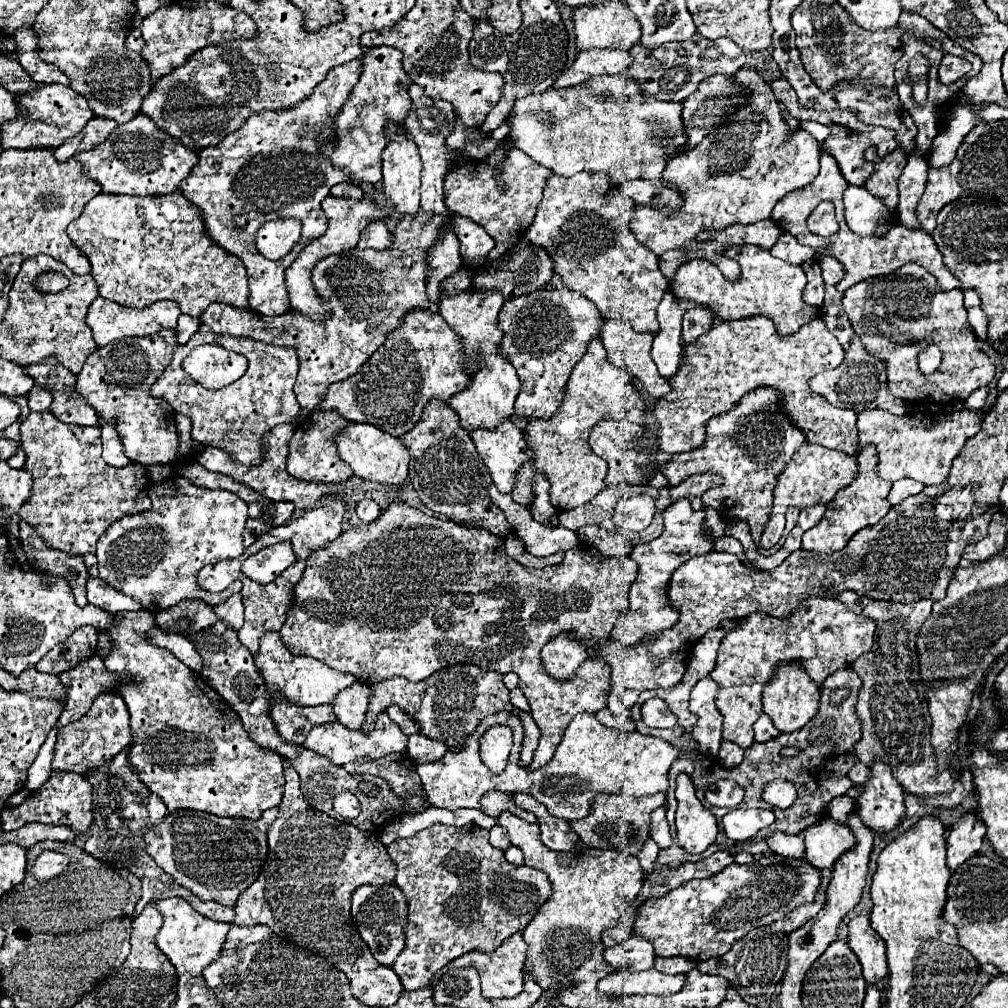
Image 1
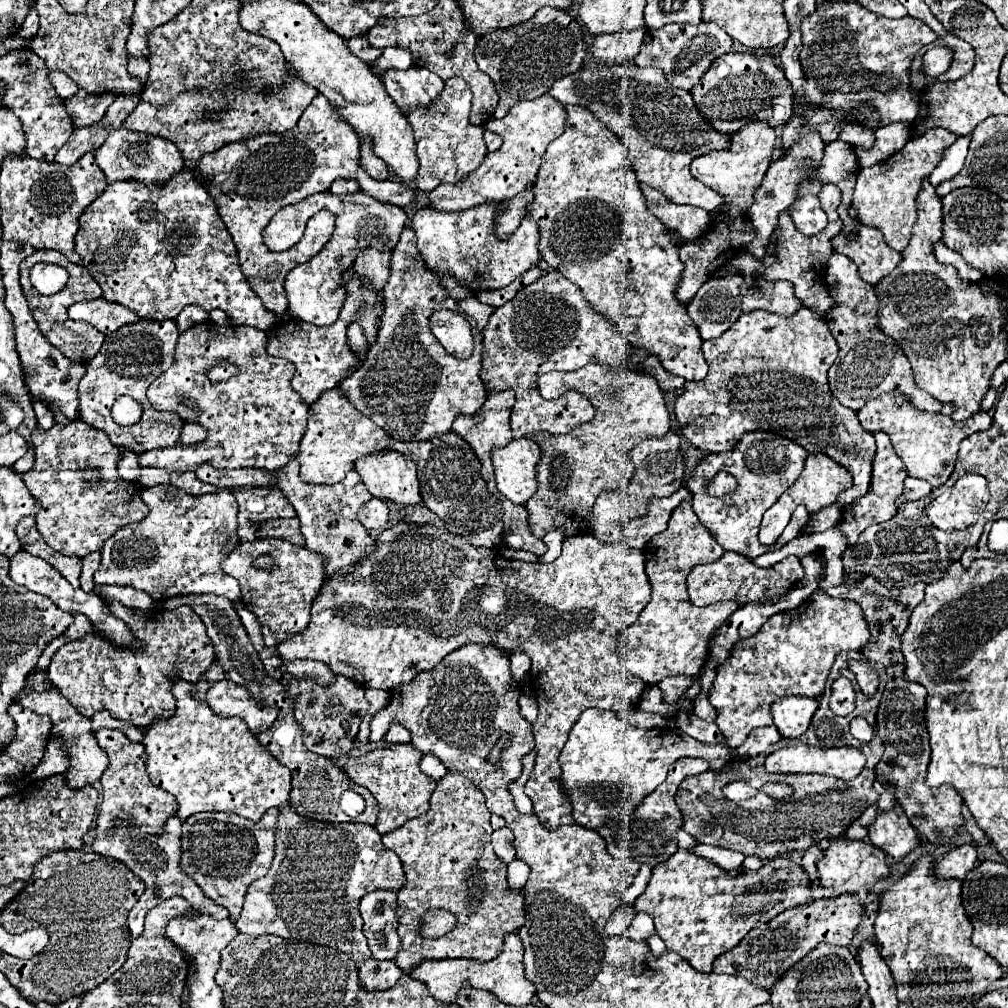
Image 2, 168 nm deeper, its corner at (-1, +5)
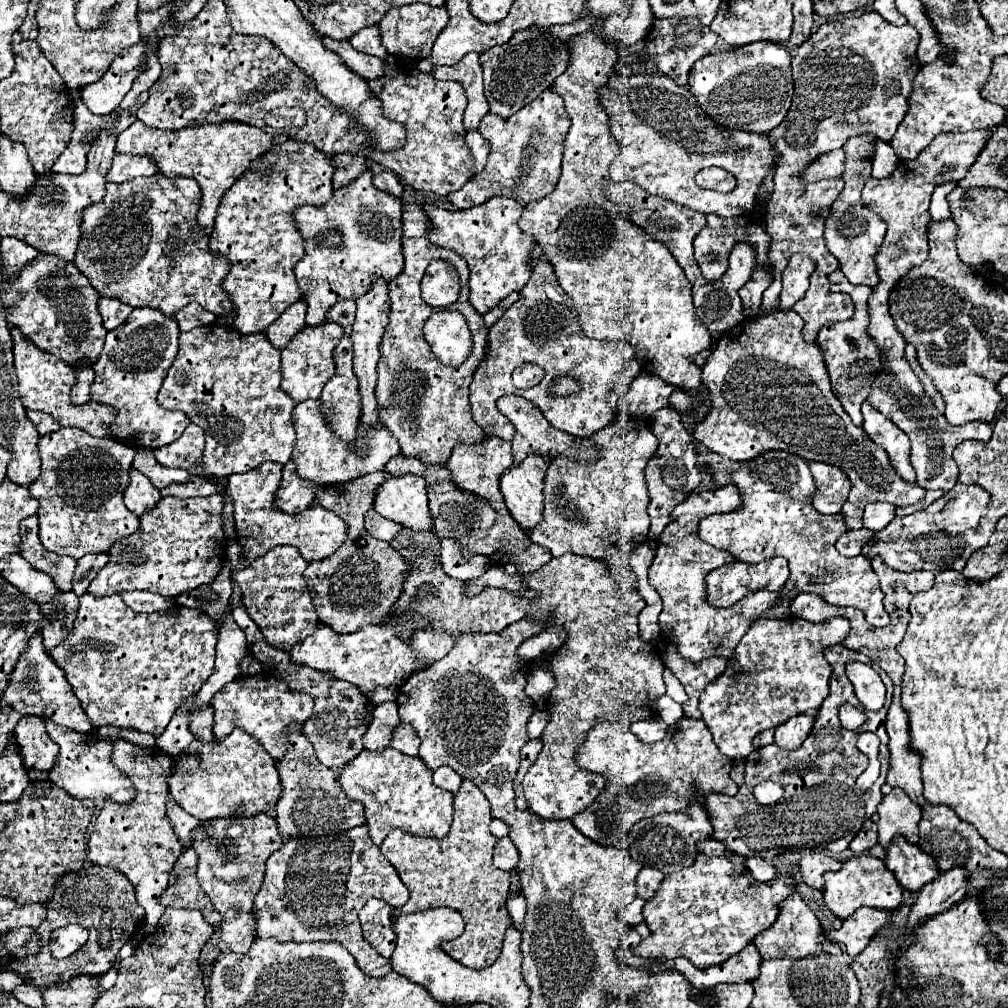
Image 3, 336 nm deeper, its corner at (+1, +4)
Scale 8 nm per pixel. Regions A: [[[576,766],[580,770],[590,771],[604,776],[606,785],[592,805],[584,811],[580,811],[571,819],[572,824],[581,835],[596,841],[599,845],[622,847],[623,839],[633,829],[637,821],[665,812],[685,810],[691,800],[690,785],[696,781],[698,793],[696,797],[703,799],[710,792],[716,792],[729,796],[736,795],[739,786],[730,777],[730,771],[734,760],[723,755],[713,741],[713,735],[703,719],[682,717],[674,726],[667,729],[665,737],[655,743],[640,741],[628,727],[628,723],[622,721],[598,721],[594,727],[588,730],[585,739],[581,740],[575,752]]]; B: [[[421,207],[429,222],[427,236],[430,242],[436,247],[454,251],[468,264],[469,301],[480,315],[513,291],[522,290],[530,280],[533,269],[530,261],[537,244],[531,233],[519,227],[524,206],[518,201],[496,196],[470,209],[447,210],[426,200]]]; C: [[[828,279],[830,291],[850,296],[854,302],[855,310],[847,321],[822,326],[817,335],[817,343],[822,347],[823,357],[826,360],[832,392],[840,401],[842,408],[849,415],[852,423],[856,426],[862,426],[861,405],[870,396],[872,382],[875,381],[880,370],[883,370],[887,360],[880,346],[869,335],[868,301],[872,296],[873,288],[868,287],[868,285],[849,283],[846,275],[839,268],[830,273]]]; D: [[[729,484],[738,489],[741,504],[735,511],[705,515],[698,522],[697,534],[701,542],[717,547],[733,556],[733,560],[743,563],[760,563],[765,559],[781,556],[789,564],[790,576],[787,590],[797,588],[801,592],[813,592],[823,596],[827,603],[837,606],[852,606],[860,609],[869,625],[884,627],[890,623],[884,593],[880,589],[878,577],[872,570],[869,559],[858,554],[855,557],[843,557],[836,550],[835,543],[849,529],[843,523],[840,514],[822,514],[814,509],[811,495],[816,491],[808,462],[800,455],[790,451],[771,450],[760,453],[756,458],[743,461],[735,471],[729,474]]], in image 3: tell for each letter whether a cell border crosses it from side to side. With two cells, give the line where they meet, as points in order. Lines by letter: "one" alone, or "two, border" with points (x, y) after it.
A: one
B: one
C: one
D: one

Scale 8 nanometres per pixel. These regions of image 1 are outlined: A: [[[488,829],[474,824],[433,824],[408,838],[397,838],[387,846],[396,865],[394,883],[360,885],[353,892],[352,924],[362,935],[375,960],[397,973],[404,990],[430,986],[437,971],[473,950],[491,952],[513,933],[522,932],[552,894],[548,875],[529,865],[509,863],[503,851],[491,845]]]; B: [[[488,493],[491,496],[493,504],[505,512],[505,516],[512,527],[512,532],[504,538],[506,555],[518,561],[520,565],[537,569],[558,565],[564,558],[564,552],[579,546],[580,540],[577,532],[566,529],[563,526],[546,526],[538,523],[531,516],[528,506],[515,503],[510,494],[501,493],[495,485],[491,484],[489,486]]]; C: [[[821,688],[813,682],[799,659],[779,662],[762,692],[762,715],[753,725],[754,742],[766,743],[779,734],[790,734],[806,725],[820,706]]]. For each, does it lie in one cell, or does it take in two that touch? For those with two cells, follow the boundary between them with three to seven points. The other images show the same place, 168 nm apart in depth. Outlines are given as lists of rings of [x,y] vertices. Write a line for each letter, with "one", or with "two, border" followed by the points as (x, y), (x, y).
A: two, border (394, 881), (407, 901), (407, 922), (403, 934), (404, 946), (392, 963), (392, 966)
B: two, border (512, 532), (521, 539), (530, 553), (537, 556), (563, 552)
C: two, border (762, 712), (772, 720), (782, 733)

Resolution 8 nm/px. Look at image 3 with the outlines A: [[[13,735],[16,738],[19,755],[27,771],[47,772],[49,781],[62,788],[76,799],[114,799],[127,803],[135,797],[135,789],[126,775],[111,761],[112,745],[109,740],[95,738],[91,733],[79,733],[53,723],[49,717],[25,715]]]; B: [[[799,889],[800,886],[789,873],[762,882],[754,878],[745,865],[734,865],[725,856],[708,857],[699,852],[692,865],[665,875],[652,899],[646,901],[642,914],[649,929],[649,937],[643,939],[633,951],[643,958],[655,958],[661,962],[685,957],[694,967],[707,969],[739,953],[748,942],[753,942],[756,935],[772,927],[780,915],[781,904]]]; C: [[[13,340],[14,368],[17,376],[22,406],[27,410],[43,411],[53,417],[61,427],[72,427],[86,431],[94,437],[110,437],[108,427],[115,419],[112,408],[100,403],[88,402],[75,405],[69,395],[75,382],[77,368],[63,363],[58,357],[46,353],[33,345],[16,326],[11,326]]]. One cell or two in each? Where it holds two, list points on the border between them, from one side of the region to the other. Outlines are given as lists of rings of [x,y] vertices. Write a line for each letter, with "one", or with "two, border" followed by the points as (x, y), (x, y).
A: two, border (44, 718), (48, 737), (56, 745), (54, 761), (46, 771)
B: one
C: one

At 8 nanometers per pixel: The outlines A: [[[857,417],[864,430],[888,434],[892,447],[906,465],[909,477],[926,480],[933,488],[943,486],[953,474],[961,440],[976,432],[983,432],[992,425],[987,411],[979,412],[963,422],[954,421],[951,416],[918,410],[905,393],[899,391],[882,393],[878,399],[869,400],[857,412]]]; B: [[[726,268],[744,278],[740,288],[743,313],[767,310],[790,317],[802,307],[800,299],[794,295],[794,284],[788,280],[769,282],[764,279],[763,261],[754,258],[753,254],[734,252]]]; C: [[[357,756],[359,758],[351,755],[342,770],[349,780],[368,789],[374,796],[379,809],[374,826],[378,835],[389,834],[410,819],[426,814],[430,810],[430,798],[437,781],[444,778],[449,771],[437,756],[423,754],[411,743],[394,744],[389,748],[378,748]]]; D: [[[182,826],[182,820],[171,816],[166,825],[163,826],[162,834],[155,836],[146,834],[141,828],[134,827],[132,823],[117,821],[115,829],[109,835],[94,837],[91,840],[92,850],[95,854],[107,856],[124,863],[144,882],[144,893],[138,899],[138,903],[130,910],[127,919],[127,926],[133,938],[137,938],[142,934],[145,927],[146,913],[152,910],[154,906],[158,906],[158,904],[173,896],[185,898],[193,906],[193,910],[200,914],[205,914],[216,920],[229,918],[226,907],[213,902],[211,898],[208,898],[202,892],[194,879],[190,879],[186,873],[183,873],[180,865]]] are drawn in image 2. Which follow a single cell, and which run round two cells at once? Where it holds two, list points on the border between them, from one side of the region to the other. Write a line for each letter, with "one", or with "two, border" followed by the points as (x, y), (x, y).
A: one
B: one
C: two, border (423, 754), (420, 758), (419, 767), (436, 781)
D: one

